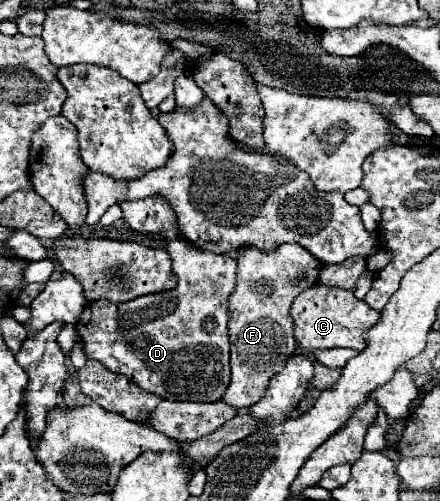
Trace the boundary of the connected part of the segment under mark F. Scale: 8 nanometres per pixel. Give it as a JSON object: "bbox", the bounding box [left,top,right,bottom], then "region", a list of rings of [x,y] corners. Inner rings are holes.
{"bbox":[224,244,322,410],"region":[[[284,244],[272,254],[260,252],[254,246],[244,246],[238,254],[238,286],[230,296],[228,320],[232,380],[224,394],[224,402],[242,410],[262,398],[270,378],[286,364],[288,356],[296,352],[290,306],[300,292],[312,288],[318,282],[322,264],[316,262],[308,250],[296,244]],[[258,280],[268,280],[274,286],[274,294],[260,294],[254,288]]]}

